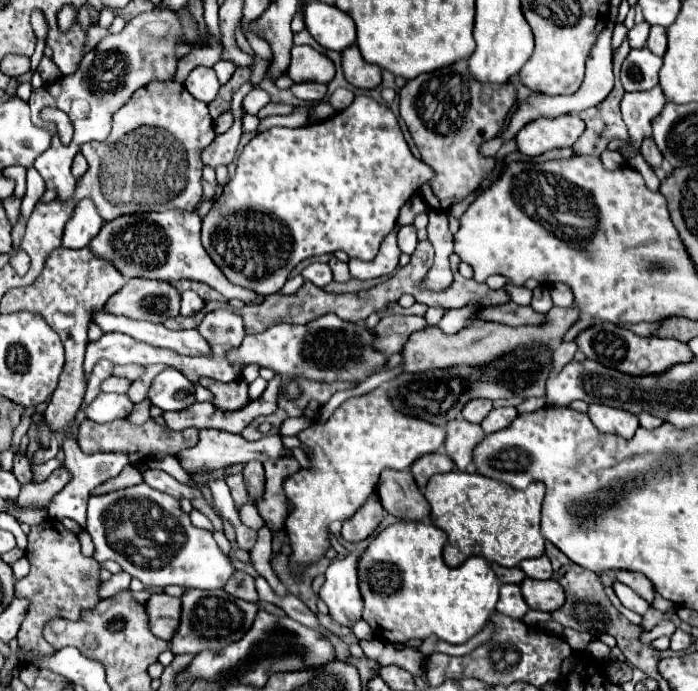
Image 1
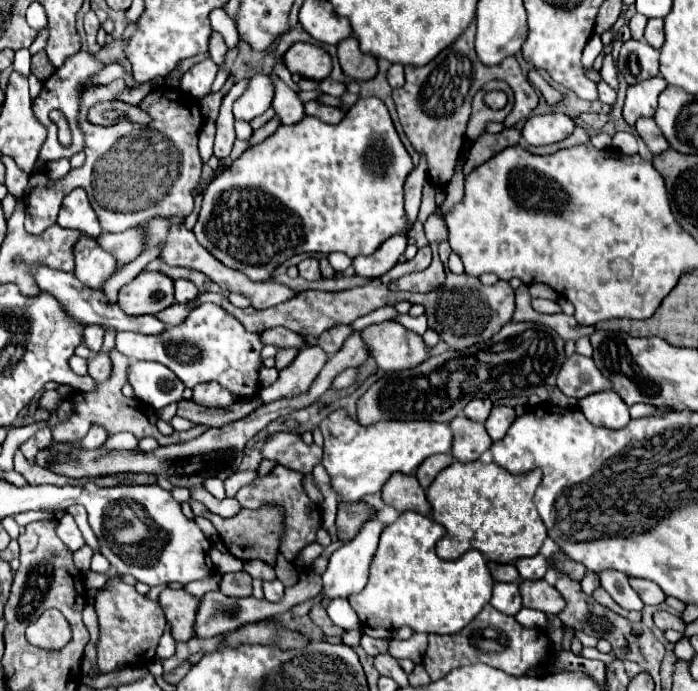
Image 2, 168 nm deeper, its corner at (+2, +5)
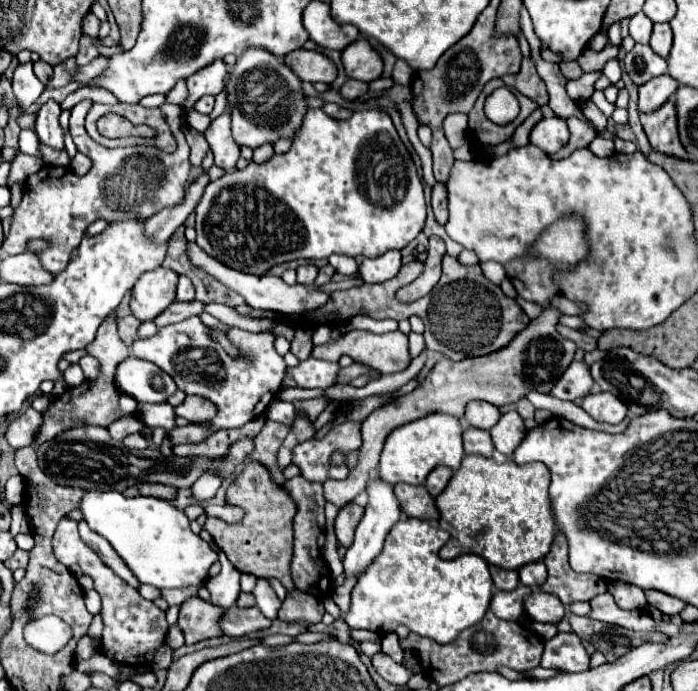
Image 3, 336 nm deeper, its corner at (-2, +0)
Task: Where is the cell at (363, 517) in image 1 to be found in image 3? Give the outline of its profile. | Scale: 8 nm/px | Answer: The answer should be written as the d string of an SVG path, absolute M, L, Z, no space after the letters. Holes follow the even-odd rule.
M348 503L340 509L340 513L336 517L336 523L334 523L336 539L338 539L340 545L344 545L344 547L352 545L354 529L356 529L356 523L362 519L362 515L364 515L364 507L360 507L356 503Z

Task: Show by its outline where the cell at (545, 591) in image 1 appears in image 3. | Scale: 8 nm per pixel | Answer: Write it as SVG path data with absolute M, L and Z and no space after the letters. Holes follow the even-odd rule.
M534 591L524 599L526 615L538 623L558 623L564 617L564 605L554 595Z

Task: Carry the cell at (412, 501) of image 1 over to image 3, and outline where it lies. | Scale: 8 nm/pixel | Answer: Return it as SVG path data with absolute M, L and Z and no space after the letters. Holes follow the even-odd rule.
M398 483L394 485L394 493L400 501L400 509L410 517L420 517L424 521L436 521L440 517L440 511L436 507L436 501L430 497L424 485L408 485Z

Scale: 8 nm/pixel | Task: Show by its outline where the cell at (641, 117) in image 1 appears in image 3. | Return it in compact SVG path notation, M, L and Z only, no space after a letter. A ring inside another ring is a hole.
M668 73L660 75L658 79L652 79L640 87L640 99L638 99L638 109L640 113L662 107L678 89L676 79L672 79Z

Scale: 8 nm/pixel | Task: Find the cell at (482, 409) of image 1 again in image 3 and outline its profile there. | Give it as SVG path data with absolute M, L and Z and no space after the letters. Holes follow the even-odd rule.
M476 401L476 403L468 403L464 419L470 423L470 427L488 431L488 429L492 429L498 423L500 411L498 411L498 407L490 405L490 403Z

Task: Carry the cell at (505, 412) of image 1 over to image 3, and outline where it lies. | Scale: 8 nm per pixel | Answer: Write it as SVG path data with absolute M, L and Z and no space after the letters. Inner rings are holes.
M510 411L510 413L502 415L498 425L490 431L494 447L500 453L504 453L506 457L510 457L516 451L516 447L522 443L526 433L528 433L528 429L524 427L524 421L516 411Z

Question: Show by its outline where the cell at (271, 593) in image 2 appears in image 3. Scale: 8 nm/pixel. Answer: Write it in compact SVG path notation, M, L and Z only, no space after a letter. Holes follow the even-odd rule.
M258 579L256 587L252 589L252 595L256 599L256 607L268 617L268 619L276 619L276 613L282 605L282 601L276 597L274 589L270 587L270 583L266 579Z

